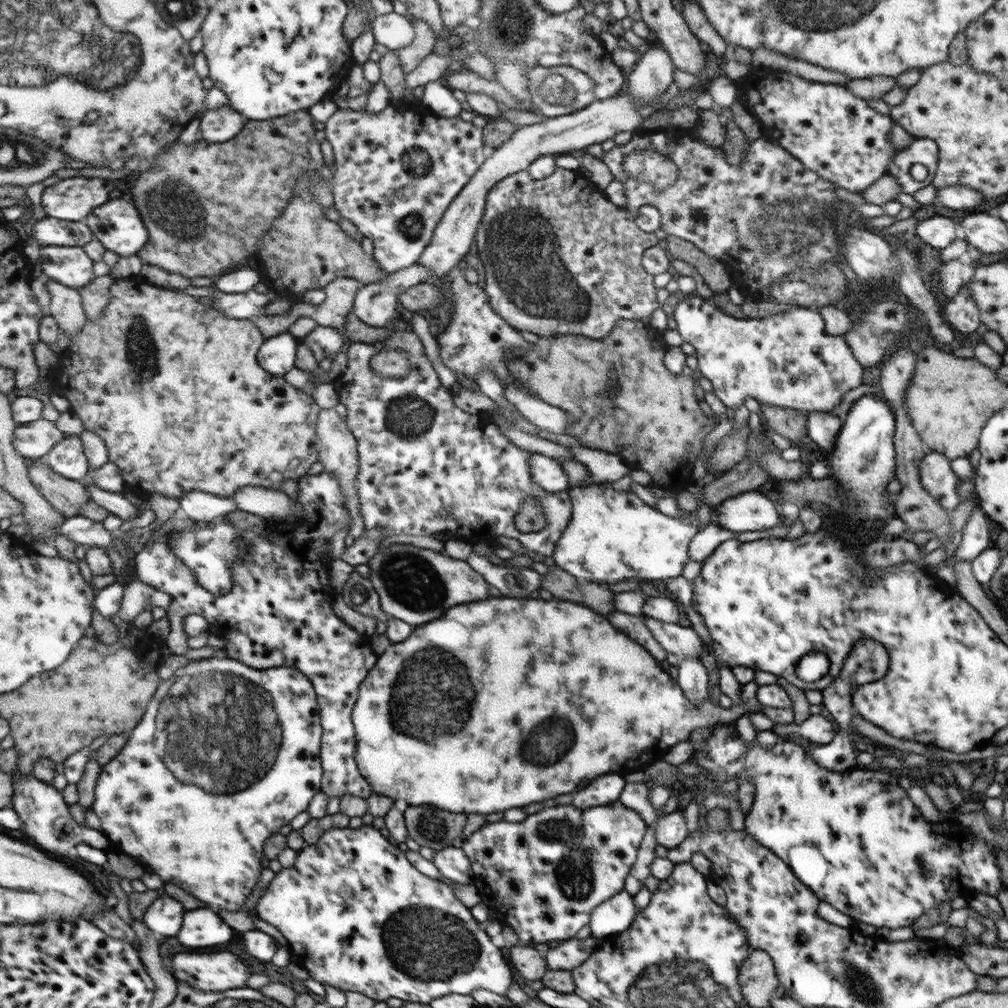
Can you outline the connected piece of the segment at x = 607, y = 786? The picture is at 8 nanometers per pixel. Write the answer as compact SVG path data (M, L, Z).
M608 773L595 778L586 788L578 789L571 805L584 810L610 804L618 800L625 783L623 773Z

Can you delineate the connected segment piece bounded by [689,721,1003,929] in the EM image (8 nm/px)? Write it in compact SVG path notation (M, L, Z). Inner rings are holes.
M723 722L723 724L717 724L712 728L713 732L706 739L705 745L702 749L695 747L693 754L691 754L690 762L695 762L698 766L702 766L710 772L708 779L702 775L697 776L698 784L703 786L711 782L712 780L719 780L722 783L736 776L740 776L740 783L742 781L750 781L756 787L755 797L745 816L745 830L748 831L762 846L769 848L774 854L777 854L796 875L796 878L803 882L810 890L813 890L818 898L822 899L822 902L828 902L836 910L840 910L842 914L847 914L855 922L865 922L866 924L876 926L884 926L890 929L898 929L902 927L912 927L914 920L918 920L922 914L932 908L938 908L940 904L944 902L952 902L959 896L965 898L969 903L974 894L977 892L983 892L984 894L990 894L990 896L996 897L999 890L1003 887L1002 873L997 861L997 852L995 846L972 833L970 826L959 825L954 820L944 820L938 822L928 822L922 818L922 814L918 812L918 808L910 802L910 798L906 796L906 792L898 786L898 781L889 771L879 770L876 768L862 768L853 767L846 772L832 772L825 768L820 768L820 765L813 759L807 750L800 747L794 742L783 742L780 740L772 749L762 749L758 742L754 747L746 747L744 741L740 739L736 730L735 722Z

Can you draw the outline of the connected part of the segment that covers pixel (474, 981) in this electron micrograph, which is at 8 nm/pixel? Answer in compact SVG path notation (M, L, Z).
M364 824L358 829L348 827L325 832L318 844L310 845L299 852L293 867L282 869L277 873L277 877L270 883L255 911L260 918L279 929L289 940L294 961L300 962L312 978L320 981L324 986L337 986L342 992L358 992L376 1002L398 998L405 1003L414 1002L429 1005L432 1000L448 994L472 995L476 988L484 988L484 990L501 996L506 996L508 988L512 988L512 972L510 972L508 960L504 960L504 954L500 952L500 948L490 942L488 934L481 929L480 923L472 911L464 906L459 898L456 898L452 886L440 881L440 879L430 878L422 874L410 862L408 853L400 846L392 845L384 830L376 829L372 824Z

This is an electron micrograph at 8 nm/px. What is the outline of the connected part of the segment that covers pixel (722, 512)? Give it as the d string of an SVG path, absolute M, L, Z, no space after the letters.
M760 490L726 499L716 510L718 526L732 532L762 532L780 524L776 502Z

